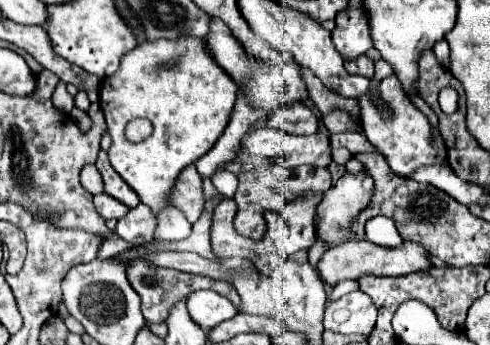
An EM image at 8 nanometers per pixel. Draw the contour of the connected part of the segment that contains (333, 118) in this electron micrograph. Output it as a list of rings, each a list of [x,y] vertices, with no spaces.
[[[339,110],[323,116],[323,124],[325,124],[325,128],[329,130],[330,134],[338,132],[361,132],[359,124],[355,120],[351,120],[345,112],[339,112]]]

